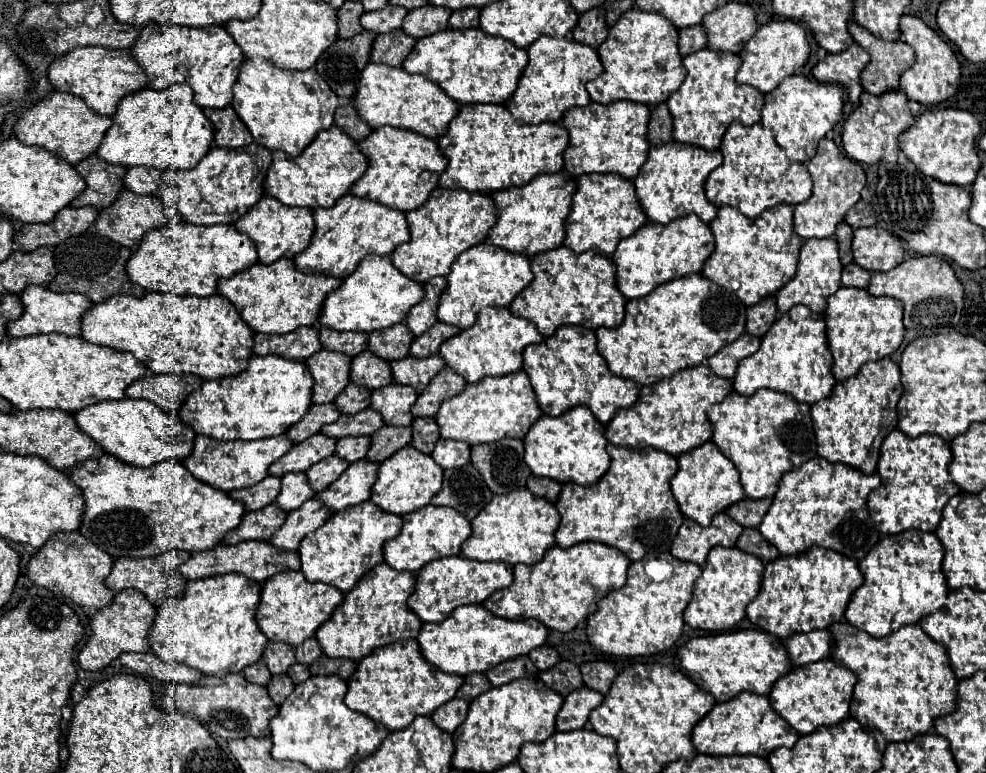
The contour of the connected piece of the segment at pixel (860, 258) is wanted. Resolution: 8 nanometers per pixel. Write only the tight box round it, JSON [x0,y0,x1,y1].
[853,228,903,272]

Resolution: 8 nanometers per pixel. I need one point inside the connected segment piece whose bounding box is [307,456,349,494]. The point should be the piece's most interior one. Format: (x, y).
(320, 475)

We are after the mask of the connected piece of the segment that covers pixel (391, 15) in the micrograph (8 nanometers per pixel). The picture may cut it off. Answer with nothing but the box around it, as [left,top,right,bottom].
[361,6,407,34]

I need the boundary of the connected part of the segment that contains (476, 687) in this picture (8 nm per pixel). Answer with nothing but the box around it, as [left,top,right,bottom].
[457,674,491,702]

